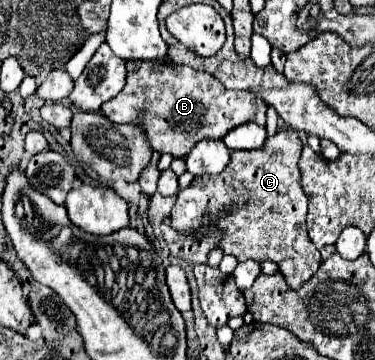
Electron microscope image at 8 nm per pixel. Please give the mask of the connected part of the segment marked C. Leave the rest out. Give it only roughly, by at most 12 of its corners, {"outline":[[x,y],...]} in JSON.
{"outline":[[278,131],[178,191],[170,227],[292,291],[322,263],[306,233],[302,141]]}

